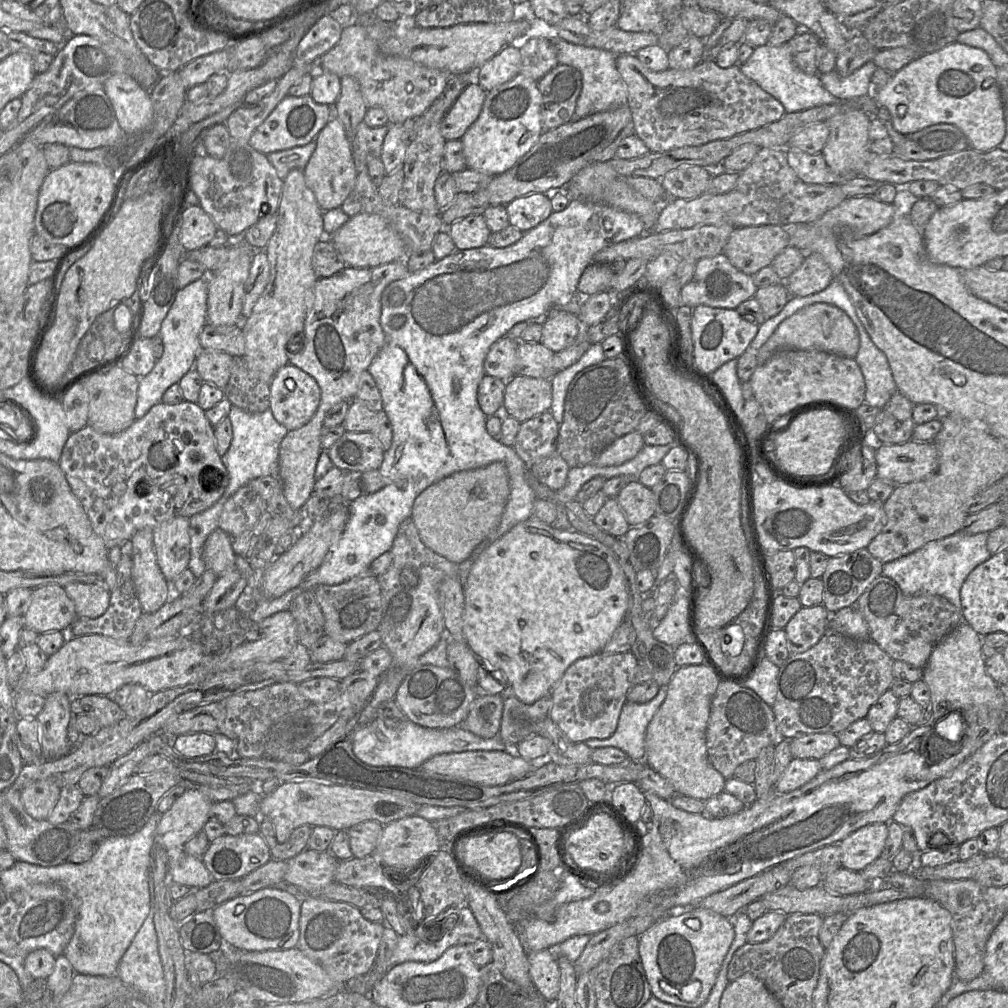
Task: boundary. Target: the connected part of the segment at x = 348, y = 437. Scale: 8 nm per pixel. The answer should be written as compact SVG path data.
M345 432L328 450L334 466L348 472L378 470L384 460L383 447L371 432Z

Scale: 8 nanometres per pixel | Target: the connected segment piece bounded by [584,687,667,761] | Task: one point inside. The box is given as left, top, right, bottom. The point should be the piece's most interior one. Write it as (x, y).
(629, 736)

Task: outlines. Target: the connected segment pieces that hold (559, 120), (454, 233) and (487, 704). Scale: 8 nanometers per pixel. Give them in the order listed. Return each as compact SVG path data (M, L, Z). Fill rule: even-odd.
M558 64L537 84L541 95L543 131L554 130L573 121L582 89L581 73L572 66Z
M470 215L445 227L457 250L487 245L491 231L482 215Z
M478 694L461 726L479 737L493 738L499 735L502 715L503 699L500 694Z

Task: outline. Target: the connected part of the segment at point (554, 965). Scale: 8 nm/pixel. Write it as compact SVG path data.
M550 949L527 953L529 975L540 995L554 1003L559 992L560 972L557 957Z

